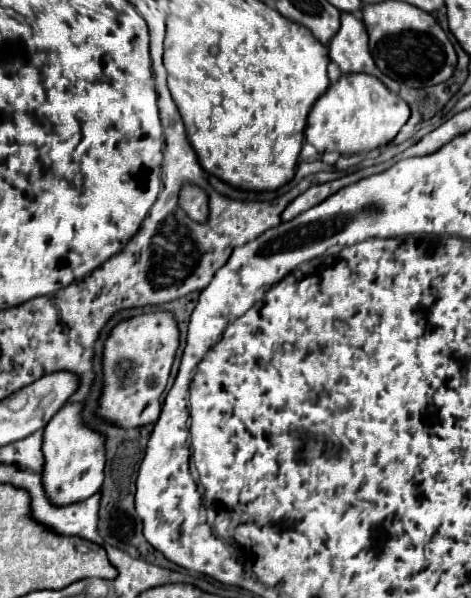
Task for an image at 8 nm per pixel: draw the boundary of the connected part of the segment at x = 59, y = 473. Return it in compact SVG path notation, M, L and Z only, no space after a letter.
M67 403L45 427L43 485L53 503L73 503L97 493L103 485L105 435L91 429L83 419L83 403Z

